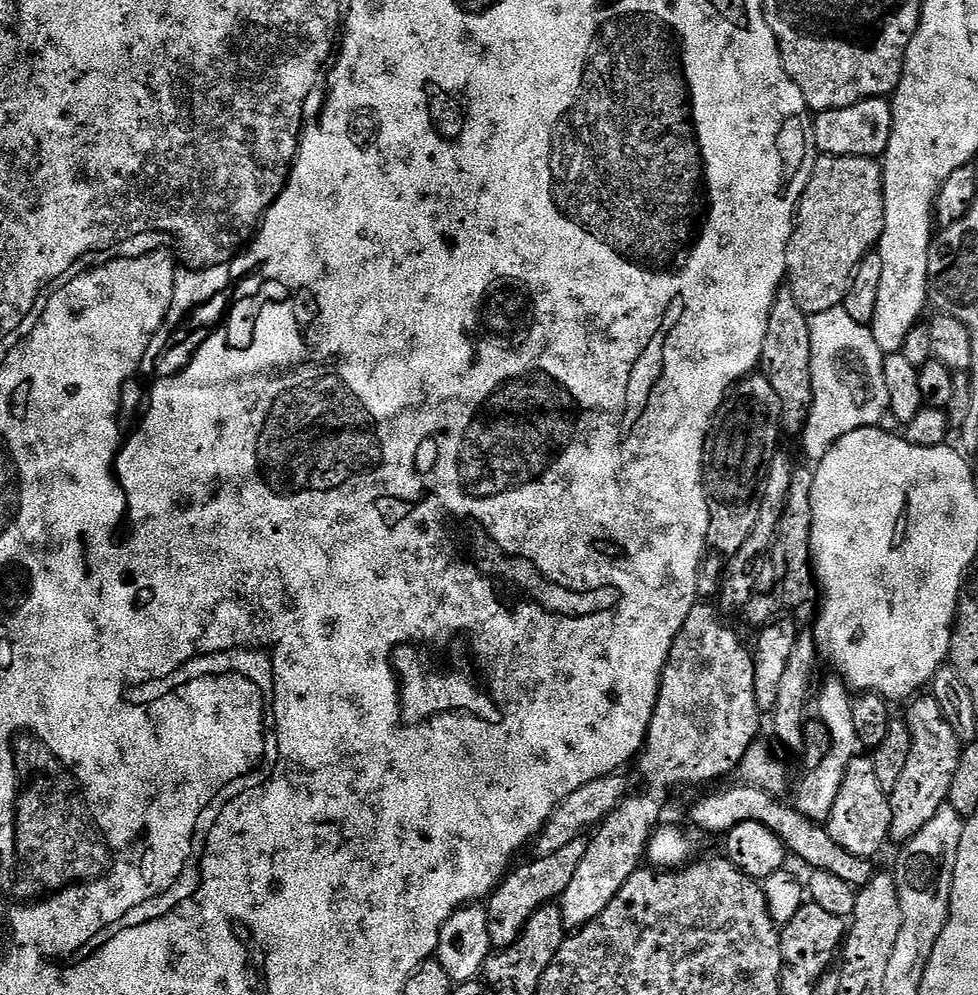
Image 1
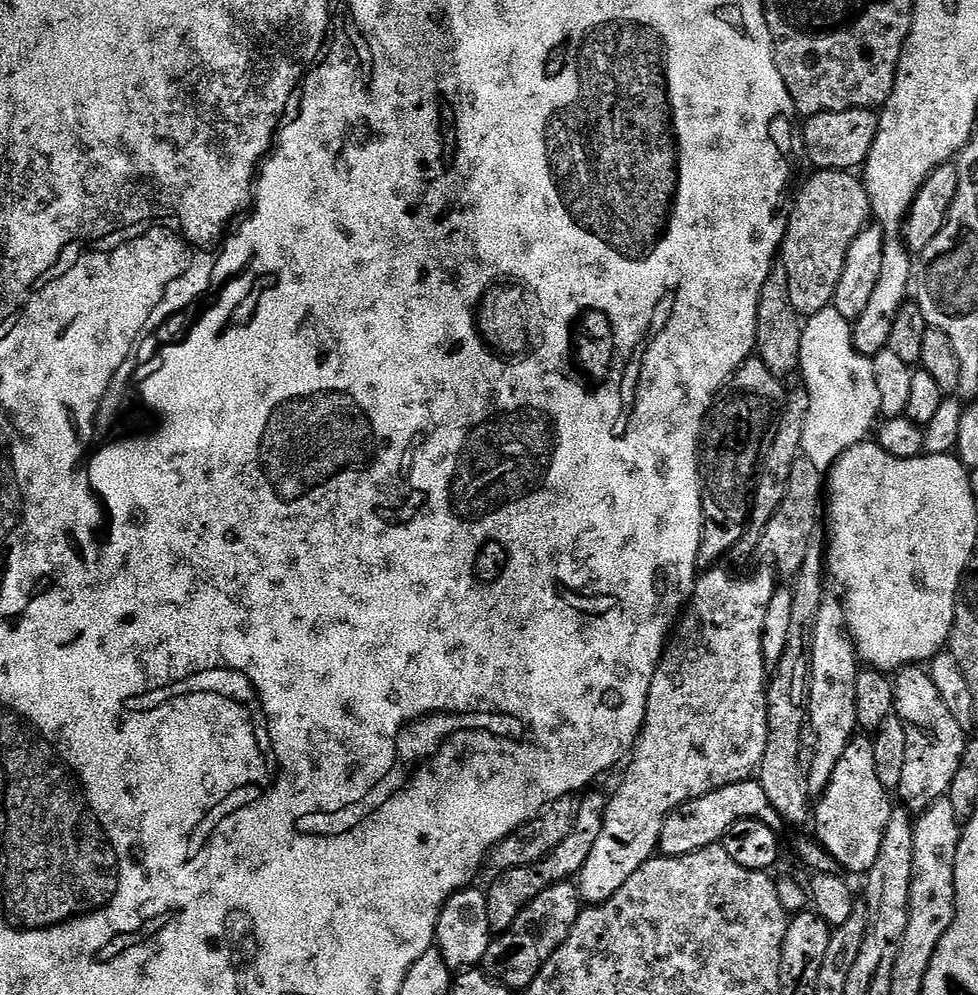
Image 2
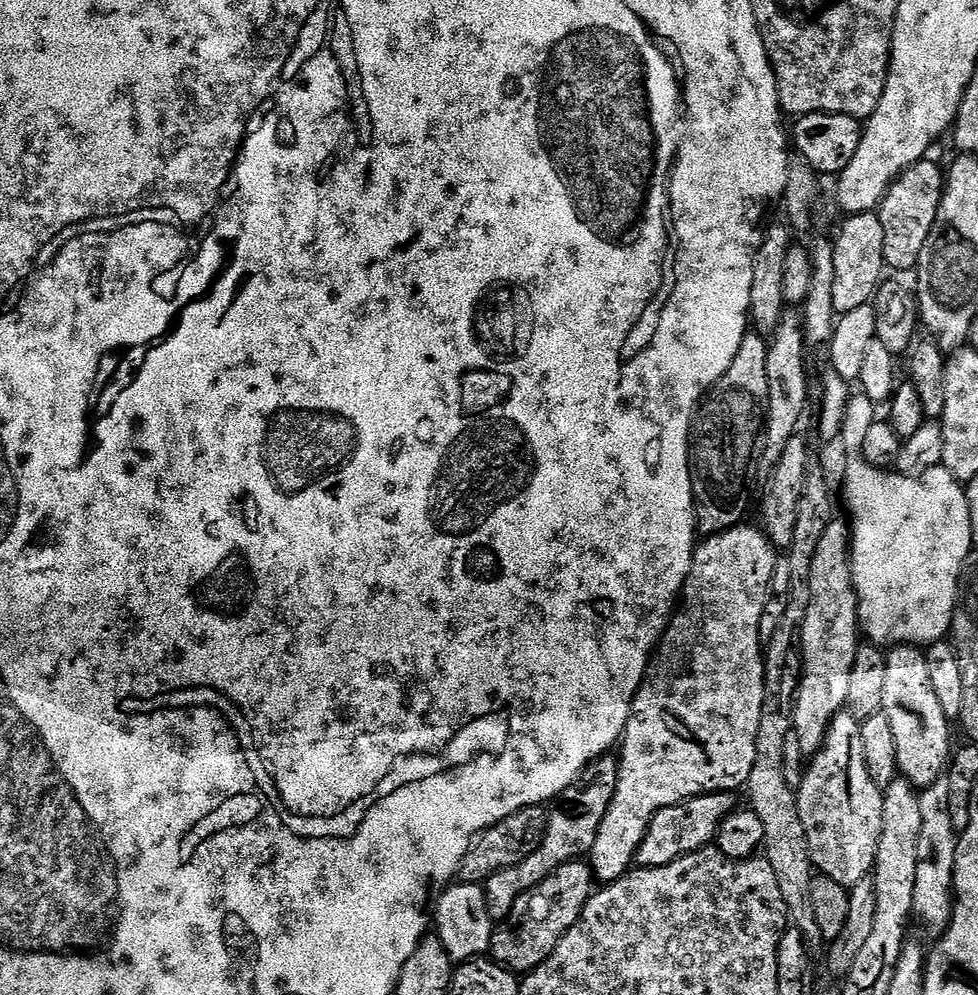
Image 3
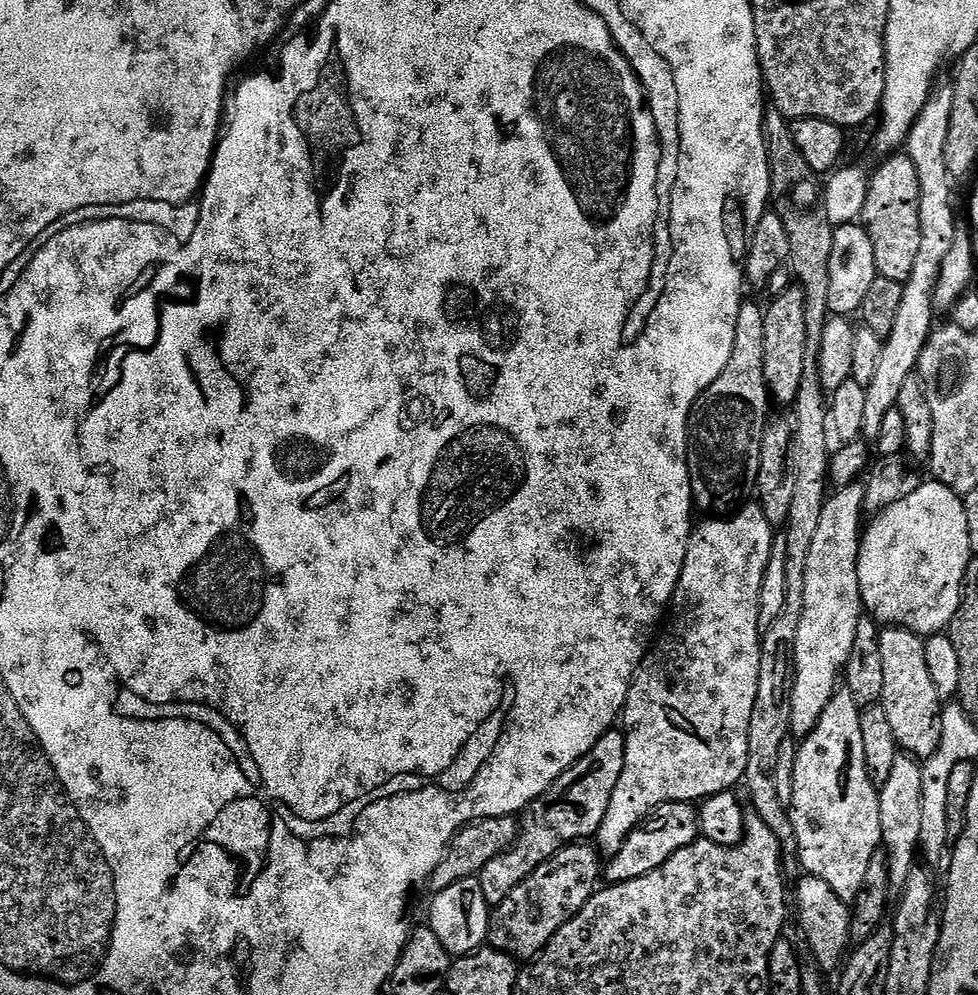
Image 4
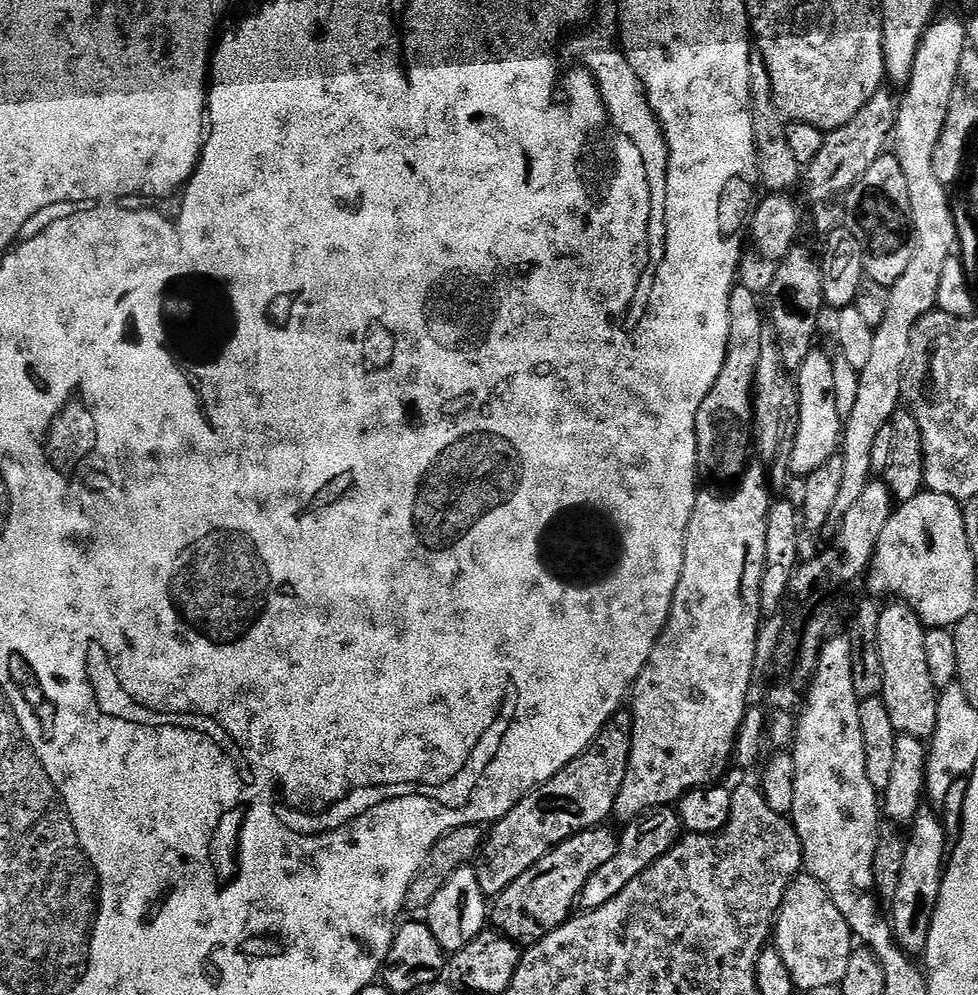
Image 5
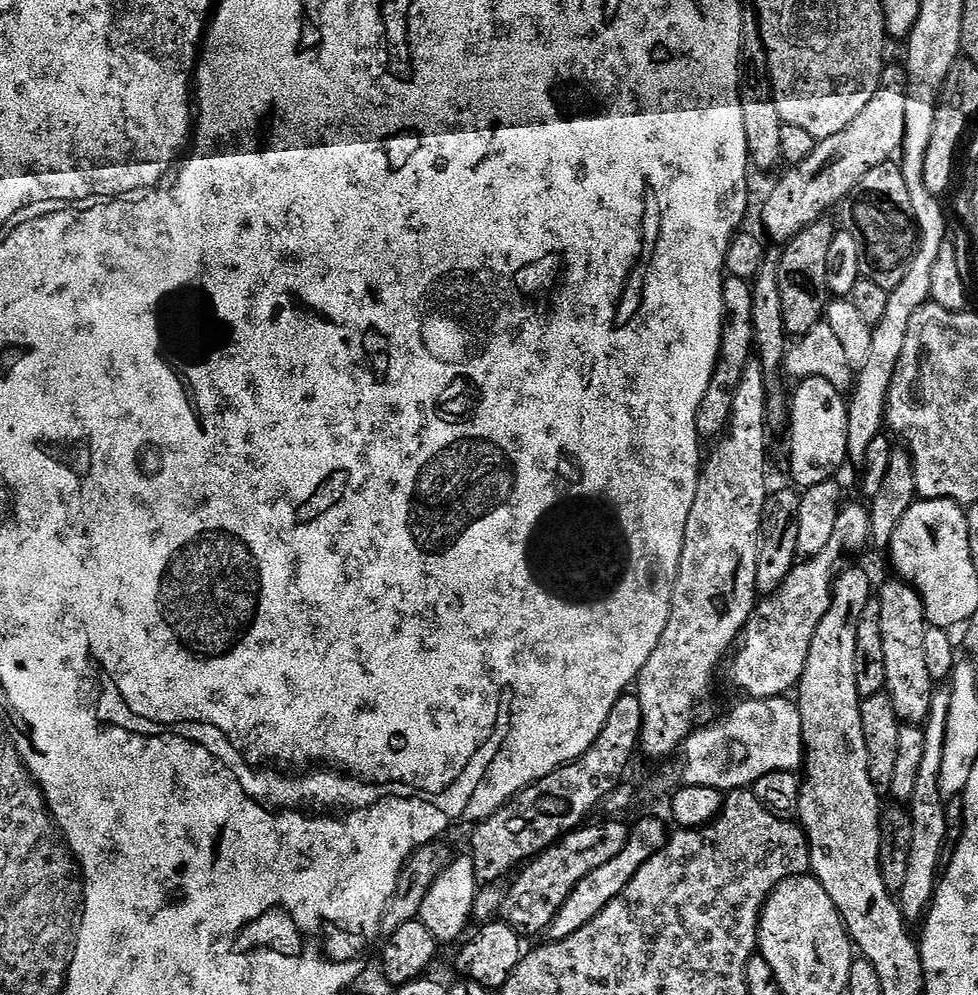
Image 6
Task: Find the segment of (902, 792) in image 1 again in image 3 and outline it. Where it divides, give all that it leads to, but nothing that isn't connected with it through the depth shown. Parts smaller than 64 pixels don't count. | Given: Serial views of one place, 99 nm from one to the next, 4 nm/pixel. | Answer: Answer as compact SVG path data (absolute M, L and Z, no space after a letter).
M901 644L887 653L882 711L886 718L890 718L890 727L894 730L899 775L905 776L918 790L932 787L947 773L949 761L953 757L953 725L943 713L942 705L934 694L930 666L919 647Z

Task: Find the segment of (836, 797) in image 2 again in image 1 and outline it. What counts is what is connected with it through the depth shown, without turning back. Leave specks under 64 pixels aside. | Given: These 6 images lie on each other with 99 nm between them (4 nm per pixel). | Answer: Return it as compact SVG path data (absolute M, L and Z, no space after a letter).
M857 758L853 760L851 766L846 770L846 778L842 782L842 790L838 790L838 798L834 801L834 810L830 814L830 818L826 821L826 827L830 838L834 838L834 842L838 846L842 846L842 850L849 851L850 854L854 856L861 856L863 858L872 858L875 857L875 852L883 846L884 843L889 843L890 837L888 831L890 830L890 822L892 821L892 801L890 799L889 793L886 793L882 790L882 786L878 786L878 777L874 774L874 766L872 765L871 759L868 758Z

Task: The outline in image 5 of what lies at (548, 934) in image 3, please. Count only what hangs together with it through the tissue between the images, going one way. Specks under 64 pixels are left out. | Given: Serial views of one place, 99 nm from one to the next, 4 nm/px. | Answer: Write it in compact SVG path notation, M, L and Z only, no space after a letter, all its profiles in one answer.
M597 826L574 834L557 848L552 848L550 854L546 854L546 858L534 862L534 866L530 866L530 870L526 870L526 874L522 874L522 878L518 878L518 882L510 885L501 896L495 897L490 908L491 927L521 946L531 946L542 938L546 938L546 934L550 934L558 926L562 926L573 915L580 899L580 891L586 886L590 874L594 874L594 870L598 870L598 866L610 862L610 858L614 858L619 845L620 842L615 831L612 833L608 826Z

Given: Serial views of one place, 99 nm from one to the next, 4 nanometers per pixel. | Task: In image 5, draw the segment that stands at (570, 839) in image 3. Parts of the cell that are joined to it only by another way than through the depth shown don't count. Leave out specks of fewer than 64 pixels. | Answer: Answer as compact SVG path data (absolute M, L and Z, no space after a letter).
M631 711L615 712L606 722L606 726L602 726L586 752L574 758L574 762L570 762L562 770L558 770L558 774L554 774L554 778L550 778L545 784L537 784L533 792L522 797L507 814L491 825L490 831L484 837L484 844L480 847L480 854L474 861L478 886L482 886L485 897L501 896L510 885L518 882L518 878L522 878L522 874L526 874L526 870L530 870L530 866L534 866L534 862L546 858L552 848L557 848L574 834L603 825L607 821L604 819L615 813L616 799L622 790L626 766L630 762L633 738L634 722Z

